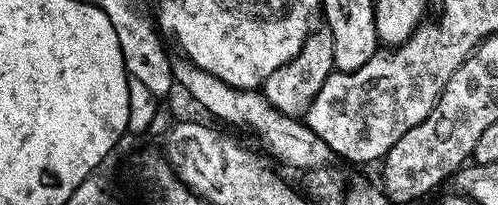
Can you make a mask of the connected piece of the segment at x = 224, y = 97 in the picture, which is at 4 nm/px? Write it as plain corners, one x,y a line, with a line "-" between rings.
178,59
173,62
174,80
179,86
186,88
186,93
202,109
207,109
214,117
227,121
230,125
243,125
251,129
266,144
266,149
282,165
291,165
294,169
305,171
320,169
331,164
332,154
328,143
320,139
306,126
305,120
284,115
268,103
261,92
252,89
234,89
228,83
208,75
191,61

